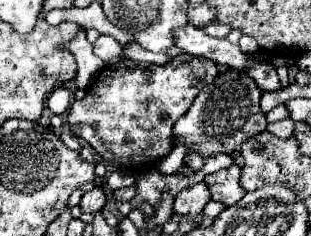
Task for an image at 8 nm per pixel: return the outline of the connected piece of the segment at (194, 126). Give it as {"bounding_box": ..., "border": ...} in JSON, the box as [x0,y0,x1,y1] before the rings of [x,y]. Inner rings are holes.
{"bounding_box":[173,71,267,159],"border":[[[227,71],[215,77],[215,81],[195,97],[191,109],[177,121],[173,127],[173,145],[183,143],[187,151],[193,151],[205,159],[219,155],[219,153],[233,153],[241,147],[243,141],[247,141],[253,135],[259,135],[267,129],[265,113],[259,107],[261,89],[247,77],[247,73],[239,71]]]}

